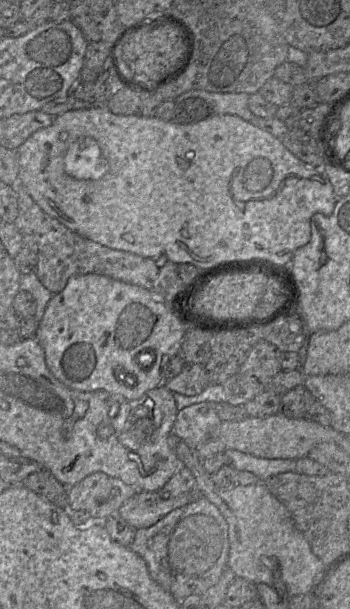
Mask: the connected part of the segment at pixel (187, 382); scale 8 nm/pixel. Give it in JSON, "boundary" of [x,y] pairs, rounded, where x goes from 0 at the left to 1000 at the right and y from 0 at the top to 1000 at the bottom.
{"boundary":[[[529,598],[517,611],[483,626],[466,626],[491,645],[526,650],[560,650],[594,635],[594,614],[580,598]]]}

